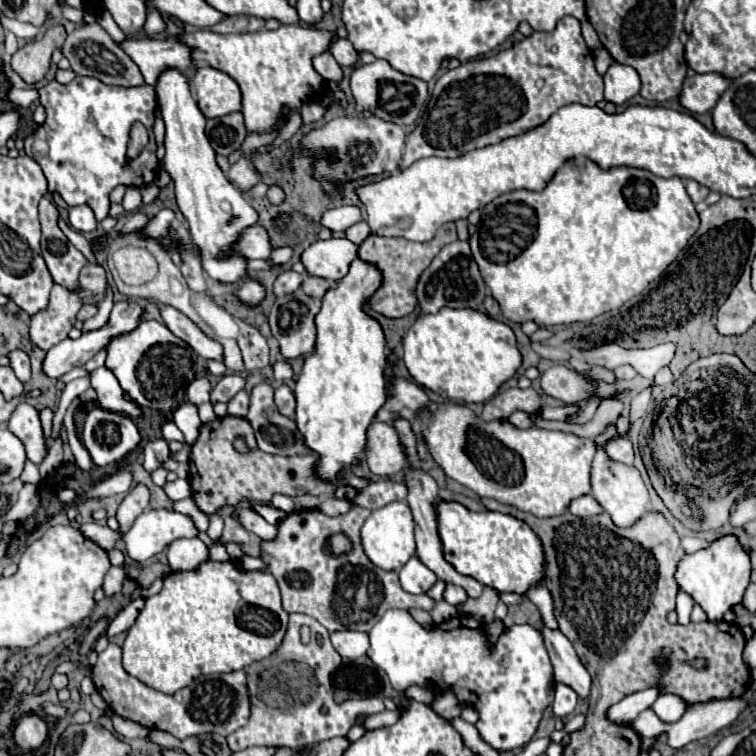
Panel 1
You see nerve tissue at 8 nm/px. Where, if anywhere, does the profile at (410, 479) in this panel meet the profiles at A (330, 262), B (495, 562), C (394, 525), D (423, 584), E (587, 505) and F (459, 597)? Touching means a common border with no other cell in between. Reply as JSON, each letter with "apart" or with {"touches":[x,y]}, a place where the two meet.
{"A":"apart","B":{"touches":[444,554]},"C":{"touches":[413,525]},"D":{"touches":[426,566]},"E":"apart","F":{"touches":[460,587]}}

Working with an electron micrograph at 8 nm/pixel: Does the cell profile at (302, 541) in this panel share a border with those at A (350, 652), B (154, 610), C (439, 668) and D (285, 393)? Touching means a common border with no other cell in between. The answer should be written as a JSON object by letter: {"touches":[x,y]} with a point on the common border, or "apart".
{"A":{"touches":[349,629]},"B":{"touches":[278,589]},"C":{"touches":[384,614]},"D":"apart"}

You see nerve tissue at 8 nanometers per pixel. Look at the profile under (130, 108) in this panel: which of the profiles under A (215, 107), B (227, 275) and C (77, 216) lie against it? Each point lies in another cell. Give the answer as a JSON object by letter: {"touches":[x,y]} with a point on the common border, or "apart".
{"A":"apart","B":{"touches":[156,99]},"C":{"touches":[90,209]}}

